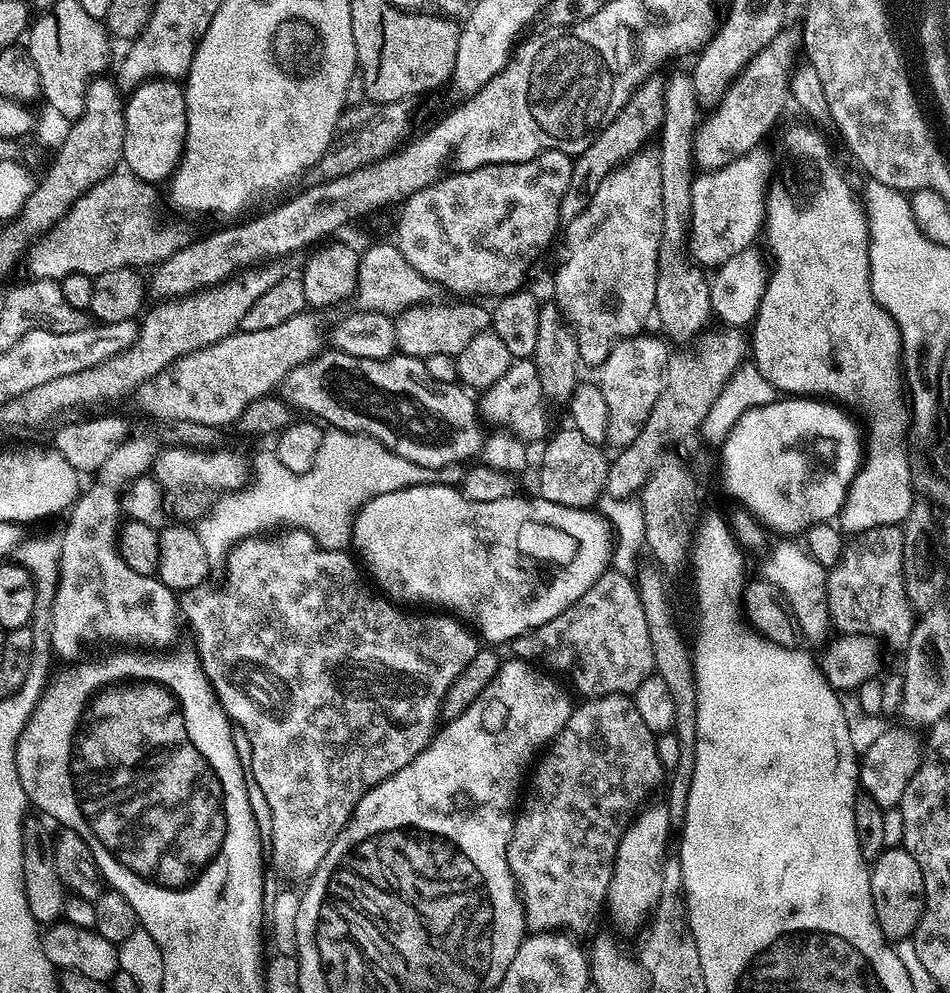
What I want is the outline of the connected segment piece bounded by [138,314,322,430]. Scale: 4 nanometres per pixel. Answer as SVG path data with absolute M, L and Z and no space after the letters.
M301 314L274 326L271 330L254 330L253 332L235 331L231 336L222 338L205 348L178 357L172 364L149 377L138 388L140 408L149 412L156 422L165 420L190 420L202 422L211 428L223 429L223 424L236 424L240 416L255 399L275 393L287 372L306 360L311 360L321 351L320 328L312 314Z

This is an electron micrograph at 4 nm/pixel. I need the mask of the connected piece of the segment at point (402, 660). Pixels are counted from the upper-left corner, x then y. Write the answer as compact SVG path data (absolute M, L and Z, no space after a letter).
M290 530L285 534L252 536L237 544L229 554L226 565L228 581L225 582L224 588L208 588L209 586L191 588L178 600L178 608L183 619L185 616L192 627L192 636L196 639L194 651L200 657L202 670L212 684L216 697L220 699L224 713L239 731L240 728L244 731L243 739L252 751L251 768L254 770L254 778L258 782L258 787L262 789L262 795L266 797L266 803L270 805L273 838L271 859L277 860L286 871L293 872L301 878L307 878L318 870L334 838L338 838L338 834L348 824L356 803L371 788L378 786L398 770L402 770L402 766L414 762L416 755L429 744L438 728L436 720L438 721L440 716L440 701L450 690L454 678L458 678L458 674L462 674L462 670L470 666L470 658L474 658L478 651L477 637L471 631L468 633L464 629L467 627L457 617L451 614L408 617L400 609L403 607L397 606L379 591L371 592L368 589L369 581L367 579L364 581L360 577L361 569L357 561L351 555L348 557L348 554L344 550L319 547L308 532L299 530Z

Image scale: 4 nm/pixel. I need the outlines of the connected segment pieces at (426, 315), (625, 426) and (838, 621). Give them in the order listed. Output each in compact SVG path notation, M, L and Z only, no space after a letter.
M453 299L453 304L432 304L433 302L423 302L413 304L399 313L395 317L396 325L396 346L397 349L405 356L416 356L419 360L426 361L434 354L446 354L455 357L462 350L466 350L466 346L479 334L479 332L489 331L492 314L486 307L483 308L483 303L480 302L465 302L463 299Z
M648 335L629 336L627 340L620 340L614 350L610 350L606 362L598 368L602 398L606 398L607 443L616 444L617 449L625 448L634 442L646 418L649 418L650 412L654 410L659 395L662 394L670 348L667 348L669 345L659 335Z
M899 524L878 526L853 535L845 543L840 561L828 574L828 609L833 625L841 633L850 635L870 635L881 638L887 645L893 644L897 650L903 649L912 637L912 629L918 619L911 602L906 598L906 586L902 574L904 561L904 529Z

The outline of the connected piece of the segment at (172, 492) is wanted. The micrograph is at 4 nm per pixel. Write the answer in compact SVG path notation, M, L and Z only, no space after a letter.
M168 446L157 455L154 465L154 477L162 485L167 498L167 507L171 515L180 522L196 522L208 509L216 503L218 497L226 492L233 491L245 483L246 468L244 460L232 452L216 452L217 450L197 450L195 448L181 448Z

